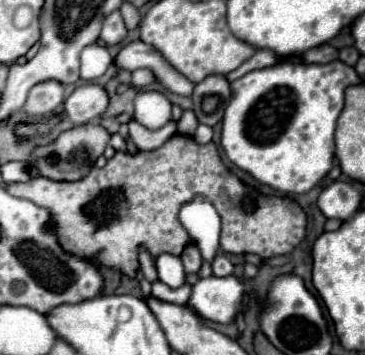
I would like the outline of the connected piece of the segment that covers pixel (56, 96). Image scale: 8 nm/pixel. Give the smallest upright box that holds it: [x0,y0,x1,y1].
[25,81,63,115]

